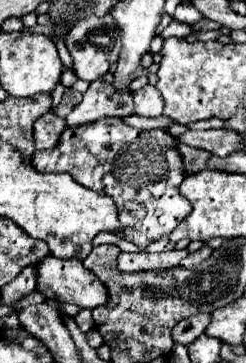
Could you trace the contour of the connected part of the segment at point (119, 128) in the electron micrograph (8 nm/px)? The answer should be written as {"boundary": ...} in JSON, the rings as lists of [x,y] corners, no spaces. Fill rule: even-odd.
{"boundary":[[[101,119],[87,125],[77,125],[73,129],[67,127],[55,149],[33,153],[33,167],[39,173],[65,171],[83,187],[113,197],[119,209],[123,239],[139,247],[147,247],[149,243],[157,241],[161,235],[169,235],[181,223],[181,219],[191,213],[189,201],[179,193],[179,185],[185,179],[181,169],[181,155],[175,149],[175,139],[163,129],[143,131],[125,125],[121,119]]]}

